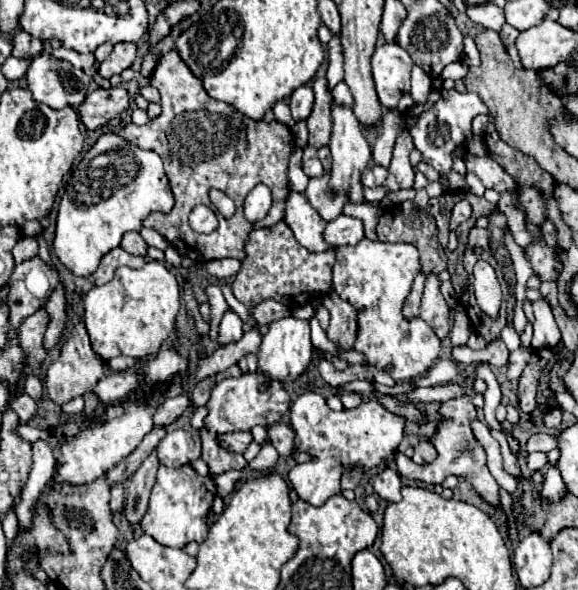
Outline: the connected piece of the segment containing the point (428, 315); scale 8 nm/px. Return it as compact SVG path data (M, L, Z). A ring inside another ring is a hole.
M429 273L425 283L425 293L421 299L419 317L437 333L439 339L445 339L451 331L451 311L439 291L439 285L441 281L437 279L437 275Z

